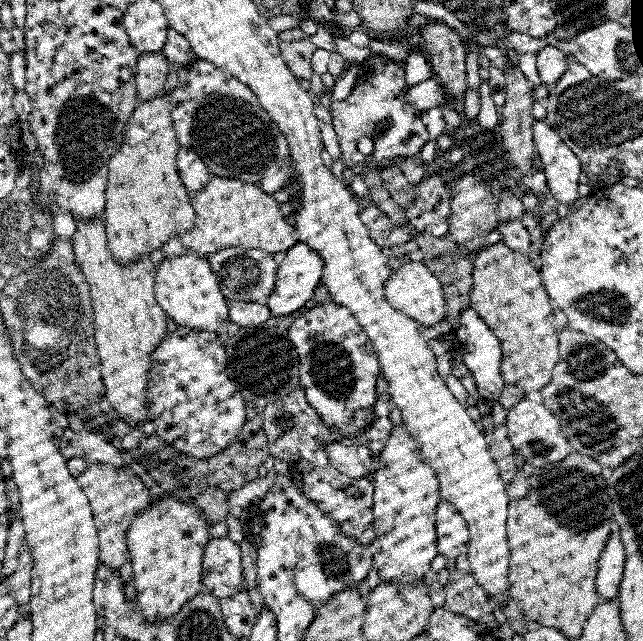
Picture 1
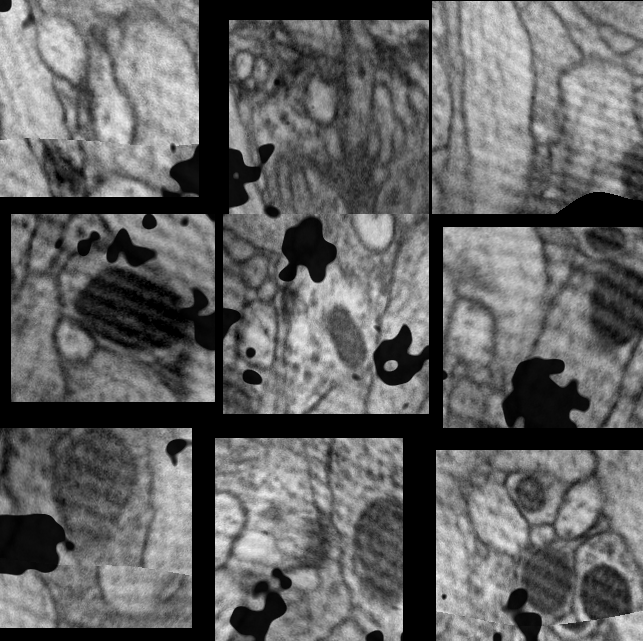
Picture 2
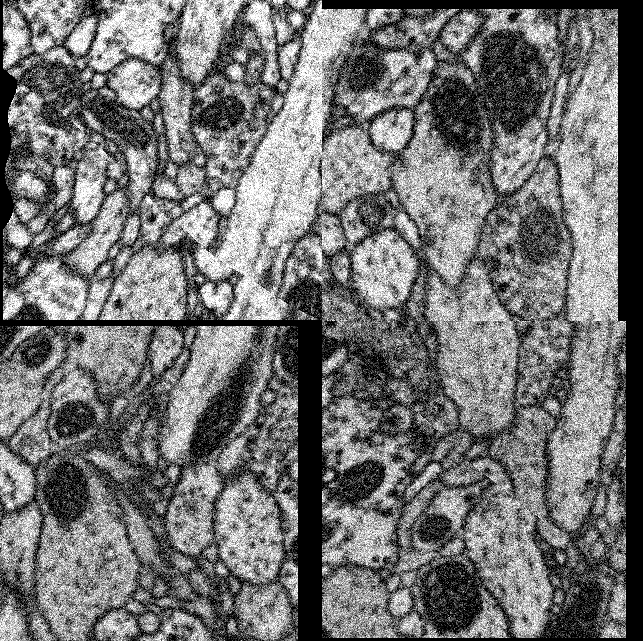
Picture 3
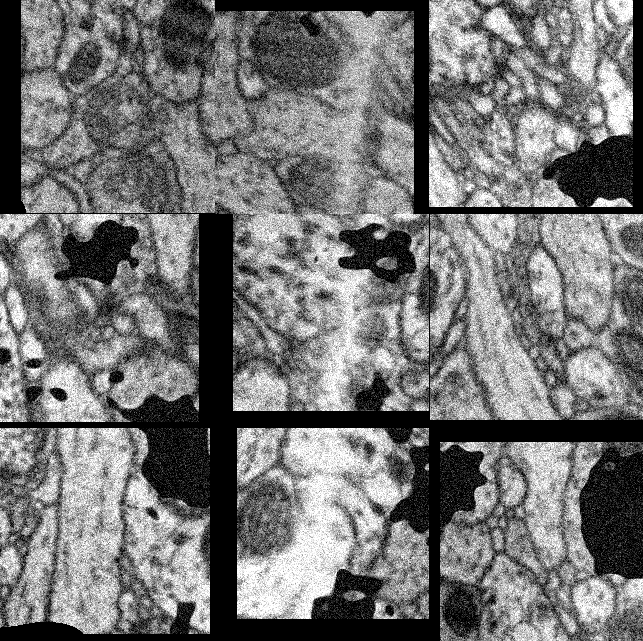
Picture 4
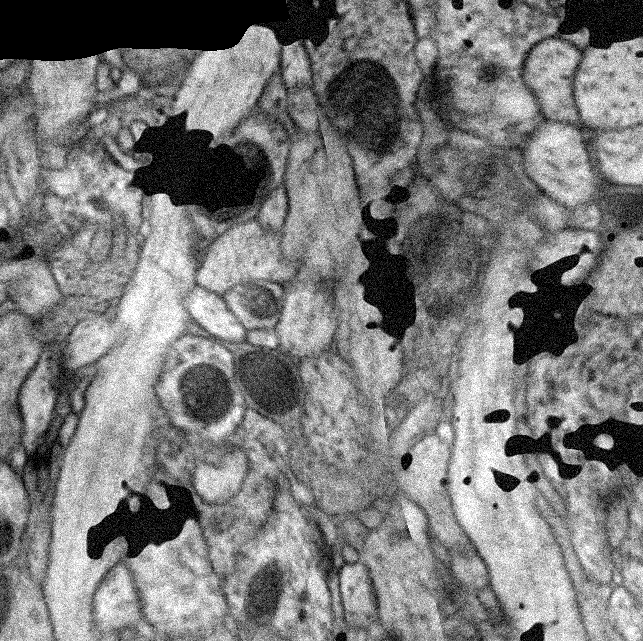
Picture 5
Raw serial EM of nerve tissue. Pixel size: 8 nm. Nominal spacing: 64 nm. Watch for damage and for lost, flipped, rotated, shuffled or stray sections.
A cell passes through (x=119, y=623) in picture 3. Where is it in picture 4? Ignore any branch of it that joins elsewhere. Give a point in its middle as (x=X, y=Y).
(x=592, y=600)

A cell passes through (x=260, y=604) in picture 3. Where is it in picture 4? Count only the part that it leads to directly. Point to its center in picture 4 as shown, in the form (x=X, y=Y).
(x=463, y=554)

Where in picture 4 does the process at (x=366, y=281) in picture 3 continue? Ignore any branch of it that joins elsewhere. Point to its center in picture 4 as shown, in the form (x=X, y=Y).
(x=240, y=183)

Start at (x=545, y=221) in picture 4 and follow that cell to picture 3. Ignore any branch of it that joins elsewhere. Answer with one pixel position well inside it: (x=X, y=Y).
(x=110, y=331)

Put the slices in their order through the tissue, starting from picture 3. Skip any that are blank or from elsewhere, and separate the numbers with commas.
3, 2, 5, 1, 4

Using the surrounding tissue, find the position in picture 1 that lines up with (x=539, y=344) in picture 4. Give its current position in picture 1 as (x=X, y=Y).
(x=476, y=405)

